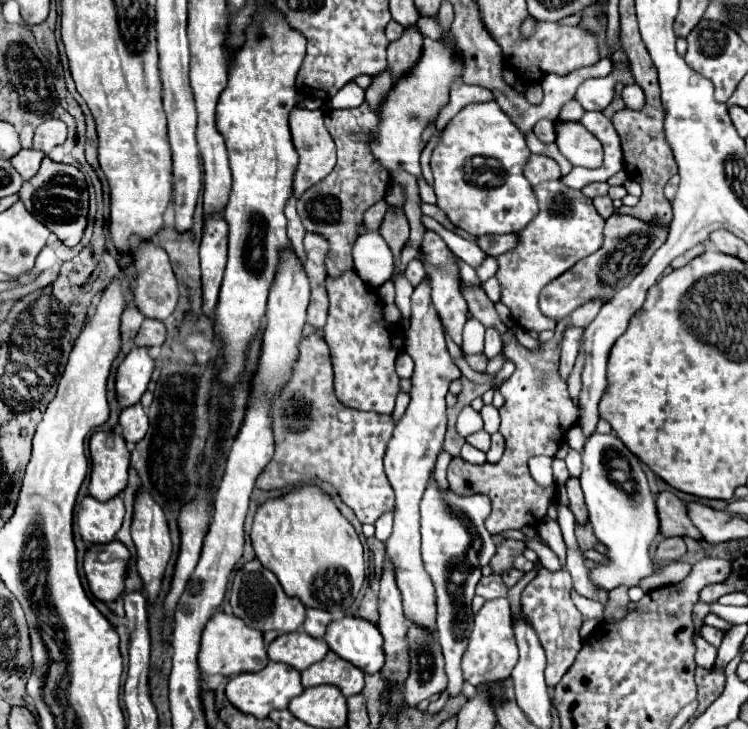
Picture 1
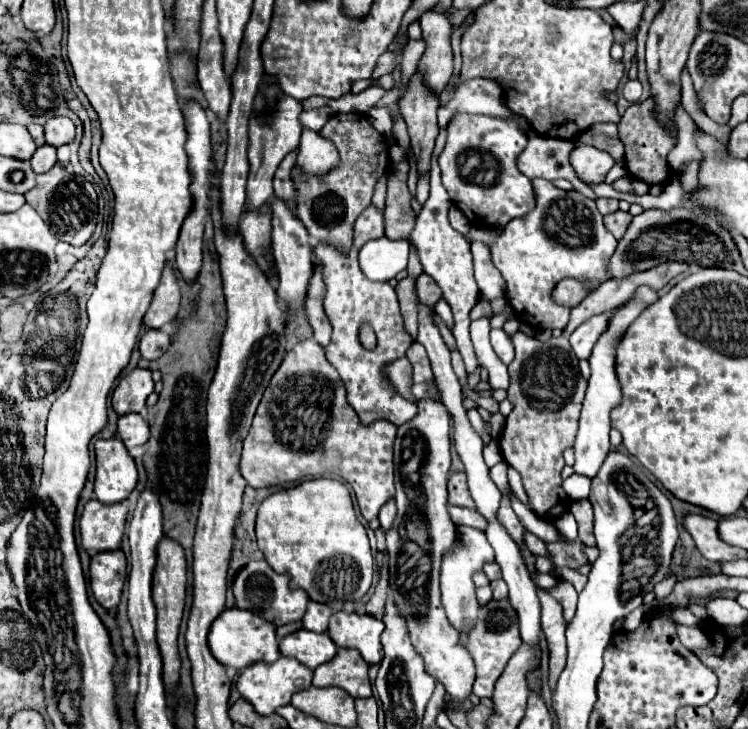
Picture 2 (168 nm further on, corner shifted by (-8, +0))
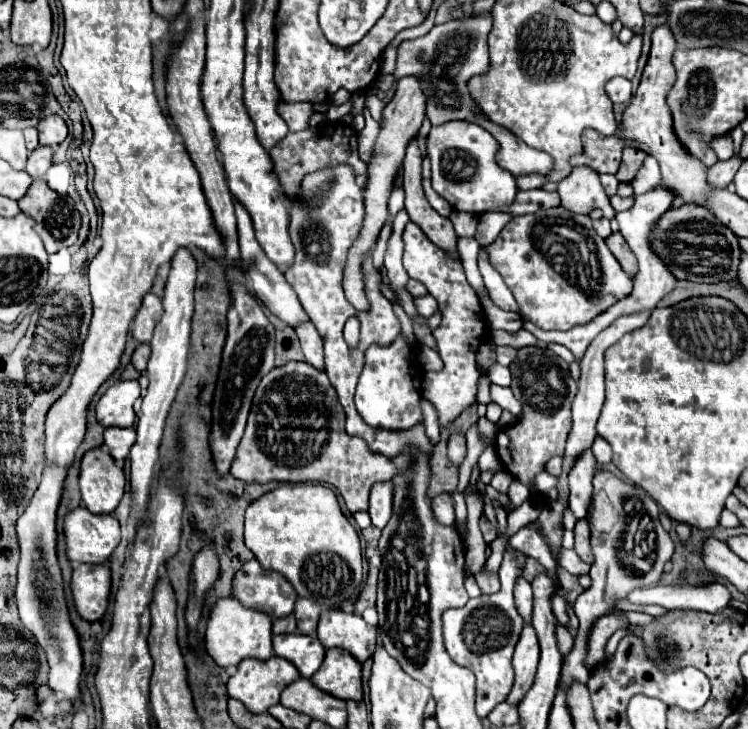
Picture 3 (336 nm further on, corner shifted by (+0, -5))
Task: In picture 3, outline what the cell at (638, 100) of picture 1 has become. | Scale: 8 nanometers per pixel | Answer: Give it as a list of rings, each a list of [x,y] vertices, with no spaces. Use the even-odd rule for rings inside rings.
[[[614,77],[606,83],[606,93],[612,103],[628,103],[632,99],[632,83],[624,77]]]

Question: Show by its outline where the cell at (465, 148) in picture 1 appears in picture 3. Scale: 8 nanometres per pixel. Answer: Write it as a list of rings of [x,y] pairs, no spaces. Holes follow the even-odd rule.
[[[452,121],[440,127],[432,127],[428,133],[428,157],[434,191],[444,197],[454,209],[474,215],[480,215],[488,209],[512,205],[518,193],[516,179],[494,161],[496,151],[498,143],[480,125]]]

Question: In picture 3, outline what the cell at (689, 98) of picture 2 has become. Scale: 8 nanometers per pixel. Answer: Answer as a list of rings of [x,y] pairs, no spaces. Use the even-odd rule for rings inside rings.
[[[720,137],[714,139],[714,151],[720,161],[726,161],[732,157],[732,139],[730,137]]]

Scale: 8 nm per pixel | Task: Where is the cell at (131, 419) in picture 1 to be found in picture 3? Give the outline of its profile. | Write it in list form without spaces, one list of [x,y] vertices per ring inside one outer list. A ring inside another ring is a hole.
[[[108,427],[104,431],[104,445],[108,447],[110,455],[114,457],[114,461],[122,463],[128,453],[130,453],[130,447],[134,445],[136,441],[136,431],[130,427],[130,429],[122,429],[122,427]]]

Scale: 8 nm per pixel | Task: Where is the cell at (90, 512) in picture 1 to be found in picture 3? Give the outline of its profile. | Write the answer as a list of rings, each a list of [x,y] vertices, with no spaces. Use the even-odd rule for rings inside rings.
[[[76,507],[64,517],[66,557],[72,563],[106,563],[120,543],[120,525],[114,515],[94,515]]]

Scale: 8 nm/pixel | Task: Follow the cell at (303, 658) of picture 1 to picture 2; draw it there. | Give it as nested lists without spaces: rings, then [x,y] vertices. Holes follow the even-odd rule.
[[[300,628],[300,630],[292,632],[292,634],[288,634],[280,642],[280,654],[282,656],[296,658],[298,662],[302,662],[304,666],[308,666],[310,670],[314,670],[316,666],[332,660],[334,654],[336,654],[336,650],[338,648],[330,640],[328,634],[310,632],[306,628]]]

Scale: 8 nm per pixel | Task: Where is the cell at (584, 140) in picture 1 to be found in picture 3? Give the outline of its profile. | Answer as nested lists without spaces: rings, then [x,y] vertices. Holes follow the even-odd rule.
[[[576,167],[566,179],[558,183],[558,193],[562,207],[572,213],[590,215],[592,209],[602,209],[606,219],[614,219],[616,215],[600,185],[598,173],[592,173],[592,169]]]

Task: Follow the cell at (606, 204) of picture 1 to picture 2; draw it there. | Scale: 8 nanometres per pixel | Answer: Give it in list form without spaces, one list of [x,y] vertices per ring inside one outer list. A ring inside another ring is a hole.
[[[616,210],[616,212],[610,212],[604,216],[604,224],[606,228],[618,238],[624,230],[626,230],[626,224],[632,220],[632,216],[628,212],[622,212],[622,210]]]

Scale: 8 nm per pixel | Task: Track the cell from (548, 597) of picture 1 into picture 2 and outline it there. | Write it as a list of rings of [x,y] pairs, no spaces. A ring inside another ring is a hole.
[[[560,578],[558,584],[554,588],[548,588],[546,592],[564,606],[564,620],[572,622],[572,618],[576,614],[576,602],[578,602],[578,594],[576,594],[572,582]]]

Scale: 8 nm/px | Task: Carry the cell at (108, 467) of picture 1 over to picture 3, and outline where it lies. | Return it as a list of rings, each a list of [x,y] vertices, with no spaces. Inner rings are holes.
[[[90,449],[80,463],[82,503],[96,515],[112,513],[124,495],[124,471],[102,449]]]

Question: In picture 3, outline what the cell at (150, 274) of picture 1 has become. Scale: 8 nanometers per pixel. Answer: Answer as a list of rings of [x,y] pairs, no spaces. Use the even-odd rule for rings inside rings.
[[[154,293],[144,295],[142,305],[140,305],[140,309],[134,317],[134,323],[132,323],[132,337],[138,343],[150,343],[152,331],[160,317],[162,317],[162,301]]]

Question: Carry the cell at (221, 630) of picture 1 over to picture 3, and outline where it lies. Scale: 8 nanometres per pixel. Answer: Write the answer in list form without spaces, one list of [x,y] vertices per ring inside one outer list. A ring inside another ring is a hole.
[[[232,595],[220,597],[208,615],[206,651],[222,667],[236,667],[246,657],[268,659],[272,655],[272,619],[256,609],[246,609]]]

